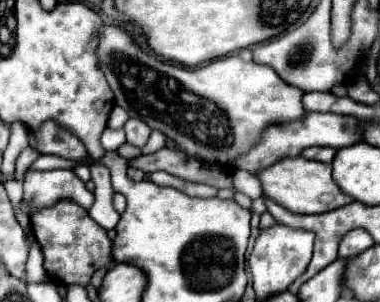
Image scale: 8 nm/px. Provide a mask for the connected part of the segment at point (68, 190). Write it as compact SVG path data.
M70 169L32 171L24 177L24 201L28 203L30 215L64 199L74 201L84 209L90 209L94 203L94 195Z

